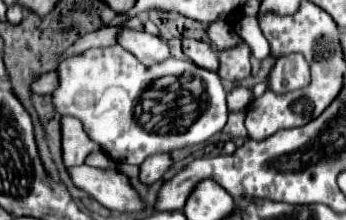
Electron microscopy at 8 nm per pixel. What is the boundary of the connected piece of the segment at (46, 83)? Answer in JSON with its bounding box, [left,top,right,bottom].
[32,71,58,95]

